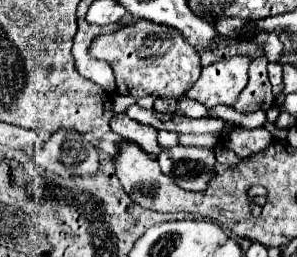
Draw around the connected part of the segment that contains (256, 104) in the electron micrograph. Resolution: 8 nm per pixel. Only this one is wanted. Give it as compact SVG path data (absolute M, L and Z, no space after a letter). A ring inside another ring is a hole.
M256 57L250 65L250 81L244 87L244 91L238 95L234 109L240 113L252 113L252 111L268 111L274 107L274 93L272 85L268 81L268 71L266 71L268 59L266 57Z

